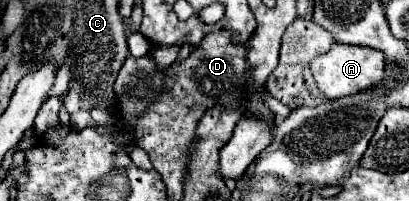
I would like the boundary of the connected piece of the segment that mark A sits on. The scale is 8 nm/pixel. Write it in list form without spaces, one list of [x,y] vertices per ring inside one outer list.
[[[334,44],[330,48],[330,52],[314,58],[310,68],[312,68],[314,80],[320,88],[320,92],[330,100],[338,100],[342,96],[354,96],[354,92],[364,92],[366,88],[372,88],[374,84],[382,82],[384,64],[386,64],[384,54],[374,50],[374,48]]]

